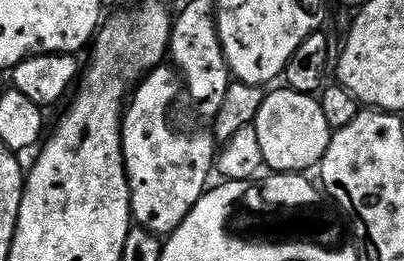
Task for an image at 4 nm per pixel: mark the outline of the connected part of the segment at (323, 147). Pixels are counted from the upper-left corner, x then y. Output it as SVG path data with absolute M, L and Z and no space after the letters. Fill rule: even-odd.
M288 88L266 93L263 108L255 123L264 165L279 174L299 174L320 167L335 131L323 116L320 101L312 94L300 94Z

